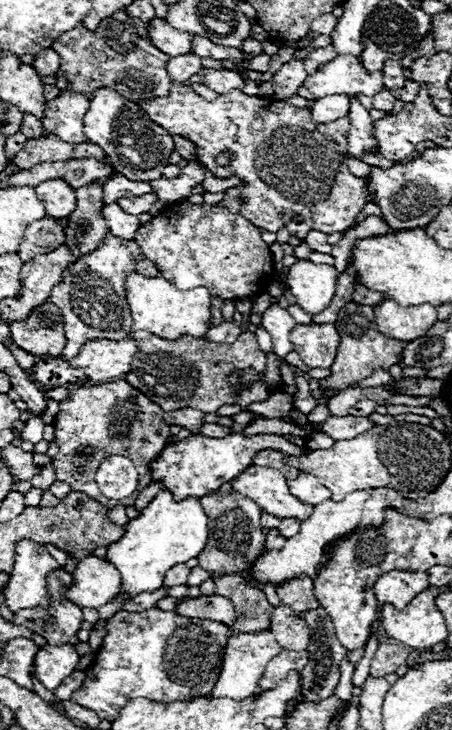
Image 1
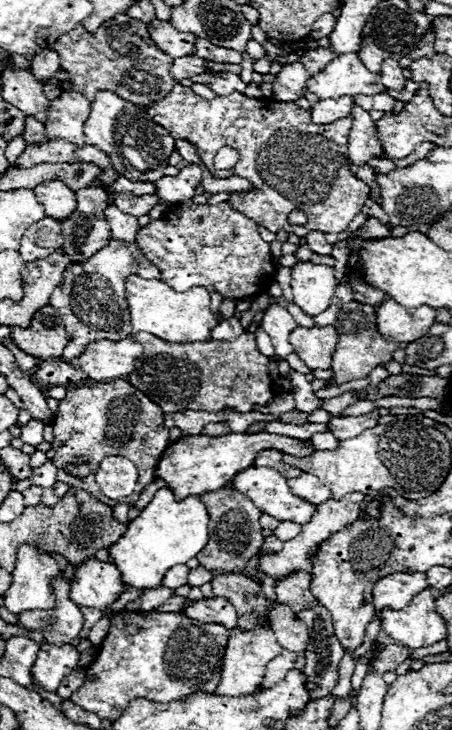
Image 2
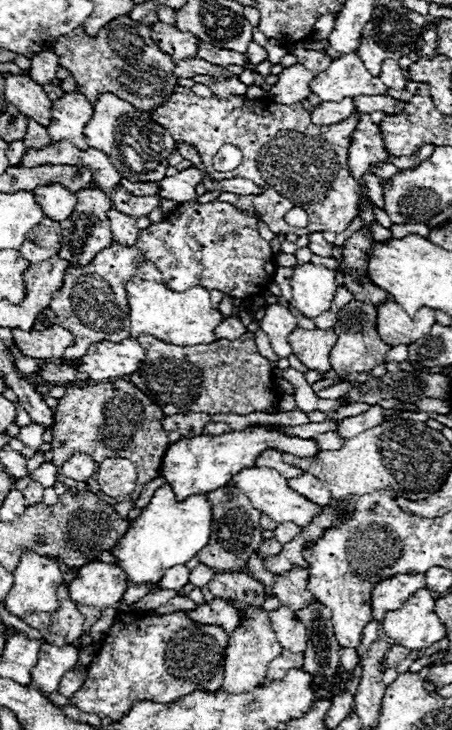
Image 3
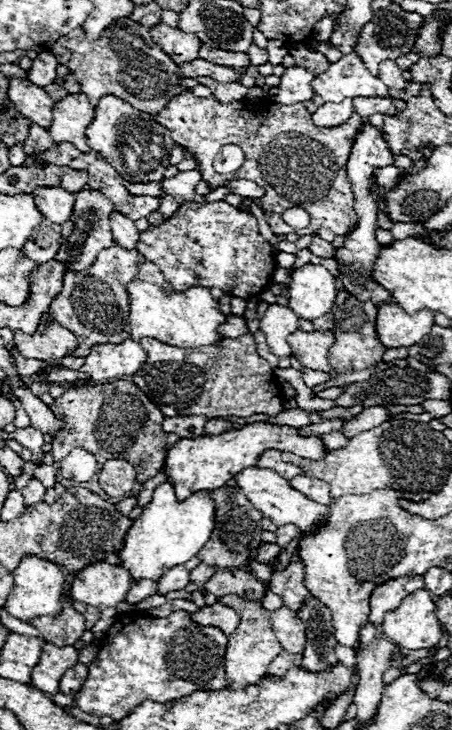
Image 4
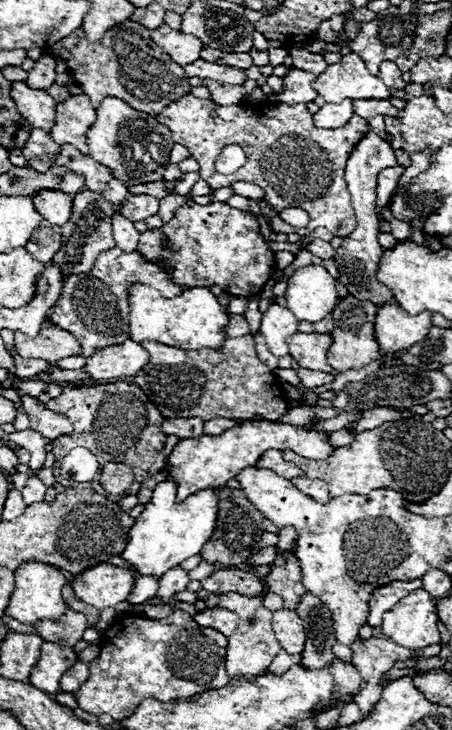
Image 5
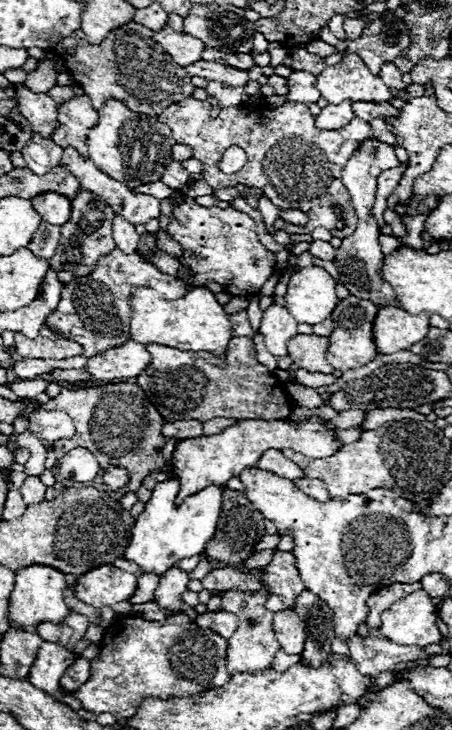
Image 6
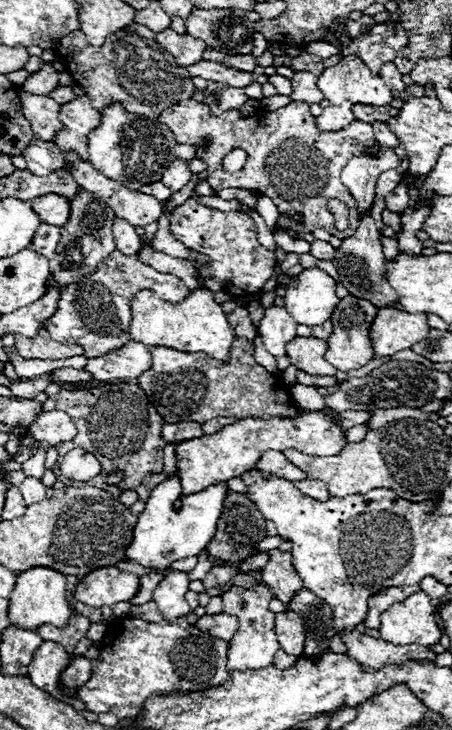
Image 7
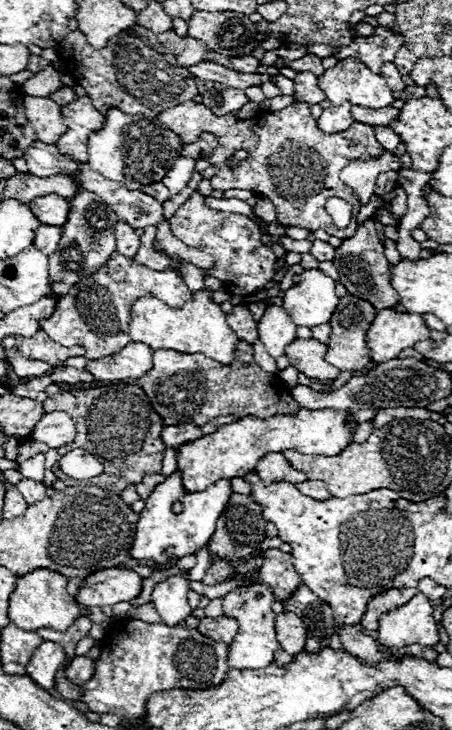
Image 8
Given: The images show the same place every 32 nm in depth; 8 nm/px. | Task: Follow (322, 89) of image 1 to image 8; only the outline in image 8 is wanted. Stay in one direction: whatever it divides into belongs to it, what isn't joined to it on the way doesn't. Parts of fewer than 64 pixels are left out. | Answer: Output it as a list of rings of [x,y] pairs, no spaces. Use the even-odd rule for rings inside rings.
[[[354,58],[340,60],[336,66],[328,68],[320,76],[318,86],[334,106],[350,102],[352,106],[380,110],[394,102],[386,80]]]

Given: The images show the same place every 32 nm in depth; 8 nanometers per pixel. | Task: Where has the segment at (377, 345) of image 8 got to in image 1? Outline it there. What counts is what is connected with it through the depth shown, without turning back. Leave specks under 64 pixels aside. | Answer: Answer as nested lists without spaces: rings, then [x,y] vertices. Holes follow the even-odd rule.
[[[382,300],[374,306],[378,332],[386,338],[412,342],[418,336],[424,336],[436,322],[436,308],[422,304],[418,308],[402,308],[394,300]]]

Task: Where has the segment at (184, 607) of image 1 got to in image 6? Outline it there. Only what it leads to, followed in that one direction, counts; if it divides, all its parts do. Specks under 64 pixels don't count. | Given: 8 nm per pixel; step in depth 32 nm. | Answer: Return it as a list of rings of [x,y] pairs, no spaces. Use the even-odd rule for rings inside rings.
[[[206,612],[202,616],[196,618],[196,624],[200,628],[208,628],[208,630],[214,630],[216,634],[224,636],[226,640],[234,634],[234,630],[238,628],[238,616],[234,614],[228,614],[228,612]]]

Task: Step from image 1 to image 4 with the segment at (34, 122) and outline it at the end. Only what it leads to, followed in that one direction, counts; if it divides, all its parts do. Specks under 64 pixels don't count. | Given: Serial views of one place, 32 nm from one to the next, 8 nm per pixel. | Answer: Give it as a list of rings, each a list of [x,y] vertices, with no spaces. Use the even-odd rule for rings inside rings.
[[[30,126],[30,132],[28,132],[28,138],[24,142],[24,154],[30,156],[30,154],[42,154],[50,148],[56,148],[56,142],[50,138],[48,130],[44,128],[38,128],[38,126]]]

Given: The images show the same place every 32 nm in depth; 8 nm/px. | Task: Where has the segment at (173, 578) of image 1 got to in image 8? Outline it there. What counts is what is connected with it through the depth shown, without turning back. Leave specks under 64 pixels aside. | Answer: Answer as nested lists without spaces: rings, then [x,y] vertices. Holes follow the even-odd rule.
[[[172,576],[154,586],[150,602],[160,614],[162,624],[178,626],[192,614],[192,608],[188,604],[188,592],[190,588],[186,576]]]

